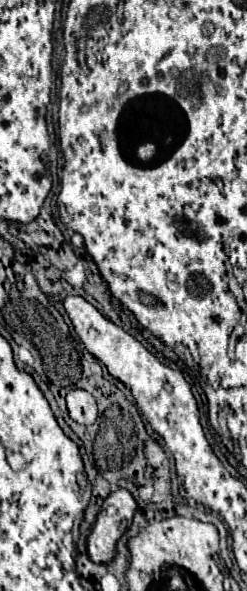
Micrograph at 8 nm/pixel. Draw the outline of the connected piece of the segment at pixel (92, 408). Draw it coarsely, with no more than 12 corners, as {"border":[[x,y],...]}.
{"border":[[84,389],[66,395],[70,417],[92,425],[98,417],[96,399]]}

